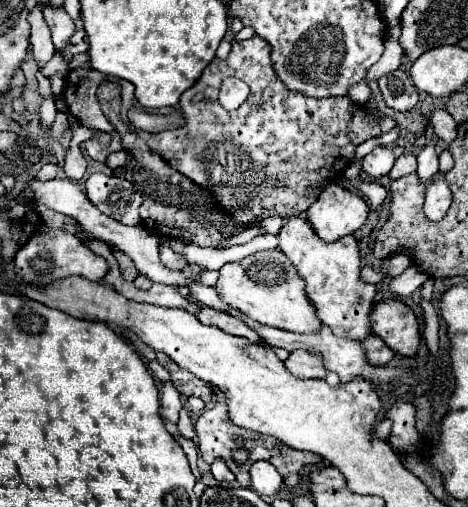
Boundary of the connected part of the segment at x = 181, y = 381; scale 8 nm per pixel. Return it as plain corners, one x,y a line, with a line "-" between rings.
157,352
157,360
167,368
167,372
171,374
171,380
175,382
179,394
185,394
185,396
199,396
203,402
209,402
211,400
211,394
213,394
213,388
211,384
195,378
191,372
179,368
169,356

